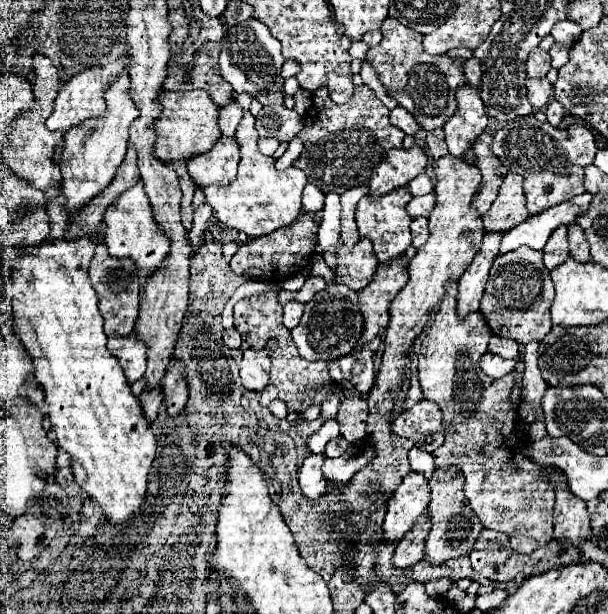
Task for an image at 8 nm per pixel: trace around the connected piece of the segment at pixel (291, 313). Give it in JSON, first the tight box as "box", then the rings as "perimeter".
{"box":[283,301,303,329],"perimeter":[[[289,301],[287,305],[283,305],[283,325],[287,329],[293,329],[299,325],[303,315],[303,303],[299,301]]]}

